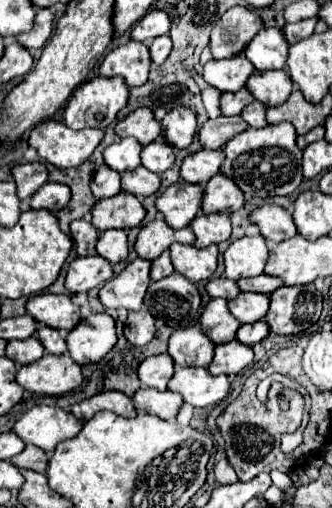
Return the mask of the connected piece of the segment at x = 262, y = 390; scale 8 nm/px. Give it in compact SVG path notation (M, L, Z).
M272 374L268 377L266 377L264 380L262 380L258 387L257 387L257 390L256 390L256 395L257 395L257 398L262 401L262 402L266 402L268 400L268 391L271 387L271 384L274 380L292 380L292 379L289 379L289 378L286 378L285 376L283 375L280 375L280 374Z

